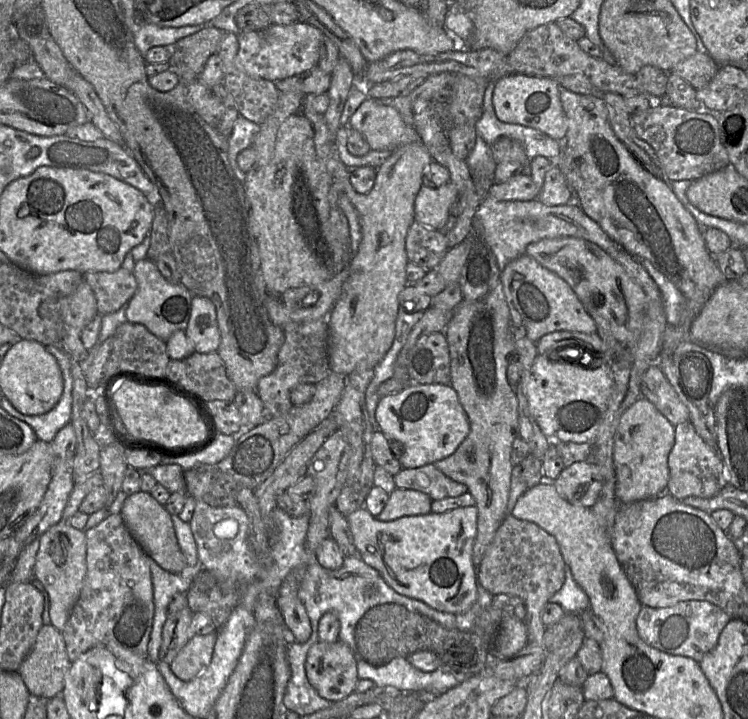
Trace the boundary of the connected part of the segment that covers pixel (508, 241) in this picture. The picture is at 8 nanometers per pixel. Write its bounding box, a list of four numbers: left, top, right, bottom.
[474,195,615,271]

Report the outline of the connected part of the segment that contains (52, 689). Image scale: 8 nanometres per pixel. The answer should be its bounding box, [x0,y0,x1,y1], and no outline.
[17,624,71,699]

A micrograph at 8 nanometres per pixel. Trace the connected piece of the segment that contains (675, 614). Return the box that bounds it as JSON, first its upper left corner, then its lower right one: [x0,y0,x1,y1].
[636,600,731,662]

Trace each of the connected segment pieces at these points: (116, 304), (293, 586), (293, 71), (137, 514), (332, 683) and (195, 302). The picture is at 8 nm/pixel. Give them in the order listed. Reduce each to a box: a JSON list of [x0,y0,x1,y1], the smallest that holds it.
[[83,268,137,315],[277,567,311,643],[236,22,324,82],[120,490,187,573],[306,640,358,702],[186,295,221,352]]

